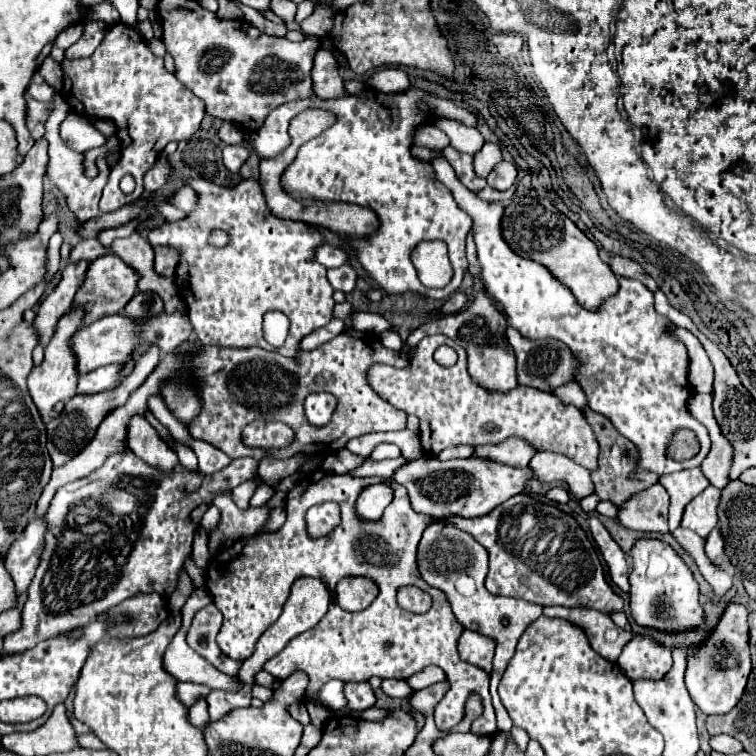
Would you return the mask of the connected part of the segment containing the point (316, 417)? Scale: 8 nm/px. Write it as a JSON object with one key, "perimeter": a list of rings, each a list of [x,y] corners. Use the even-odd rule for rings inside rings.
{"perimeter":[[[314,393],[306,399],[306,417],[314,425],[324,425],[330,421],[330,415],[336,407],[336,399],[328,393]]]}

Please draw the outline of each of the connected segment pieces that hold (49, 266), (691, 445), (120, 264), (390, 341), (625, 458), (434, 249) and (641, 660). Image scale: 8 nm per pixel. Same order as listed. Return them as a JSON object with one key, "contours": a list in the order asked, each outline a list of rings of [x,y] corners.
{"contours":[[[[54,233],[48,243],[48,255],[46,255],[46,281],[48,283],[60,269],[60,245],[62,245],[62,237],[58,233]]],[[[680,429],[670,440],[667,455],[676,461],[690,459],[695,456],[700,445],[693,431]]],[[[106,253],[98,259],[94,259],[86,271],[84,283],[78,287],[74,301],[72,301],[72,309],[74,307],[82,307],[86,311],[86,323],[82,323],[82,327],[94,323],[94,319],[102,319],[102,315],[114,315],[120,313],[122,307],[132,299],[132,295],[136,293],[136,281],[138,275],[114,253]]],[[[384,331],[382,333],[382,345],[390,347],[394,351],[400,351],[402,349],[402,339],[400,339],[400,335],[396,331]]],[[[590,409],[584,411],[586,415],[586,421],[590,423],[598,443],[600,443],[600,455],[598,455],[598,469],[592,471],[592,481],[596,485],[596,495],[600,499],[608,499],[612,501],[614,505],[620,505],[622,501],[626,501],[630,495],[642,491],[642,489],[648,489],[650,485],[654,485],[658,481],[658,475],[656,473],[650,473],[650,471],[634,471],[634,465],[636,465],[636,457],[638,457],[638,451],[636,447],[626,441],[618,431],[616,427],[610,423],[610,419],[606,419],[604,415],[598,415]]],[[[424,241],[412,253],[412,263],[424,287],[446,287],[450,283],[450,261],[442,241]]],[[[634,637],[618,657],[628,679],[661,679],[672,667],[671,650],[652,637]]]]}

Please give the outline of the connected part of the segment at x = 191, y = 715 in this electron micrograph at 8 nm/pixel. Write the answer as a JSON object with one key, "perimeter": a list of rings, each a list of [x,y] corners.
{"perimeter":[[[200,697],[200,699],[188,709],[188,719],[190,719],[192,725],[196,725],[196,727],[200,727],[200,729],[208,723],[208,703],[206,703],[204,697]]]}

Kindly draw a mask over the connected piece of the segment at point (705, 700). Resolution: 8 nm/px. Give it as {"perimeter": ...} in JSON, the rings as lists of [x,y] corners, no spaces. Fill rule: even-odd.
{"perimeter":[[[728,603],[718,625],[710,631],[704,643],[698,643],[688,653],[686,687],[692,701],[706,715],[720,715],[732,711],[738,699],[744,695],[746,681],[750,675],[750,647],[748,647],[748,623],[746,607],[740,603]]]}

